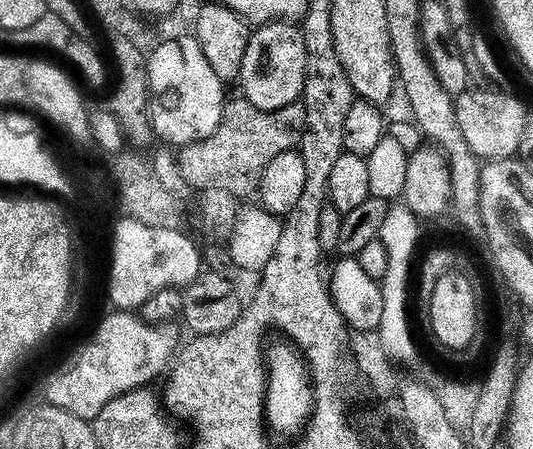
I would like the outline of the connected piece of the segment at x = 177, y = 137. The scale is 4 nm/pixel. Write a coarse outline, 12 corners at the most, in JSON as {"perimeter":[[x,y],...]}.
{"perimeter":[[196,37],[157,41],[146,63],[153,135],[210,136],[226,86]]}

